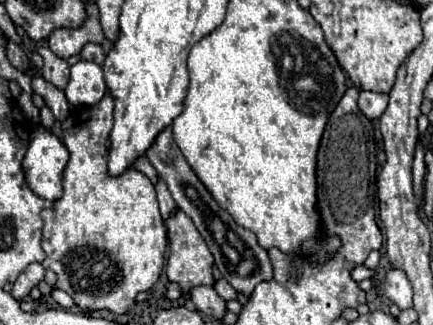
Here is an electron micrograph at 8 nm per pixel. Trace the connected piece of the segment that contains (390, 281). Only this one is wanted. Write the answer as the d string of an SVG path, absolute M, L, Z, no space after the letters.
M394 267L394 269L390 269L386 273L384 293L400 309L412 307L412 287L410 287L410 279L406 279L406 273L402 269L396 269Z

